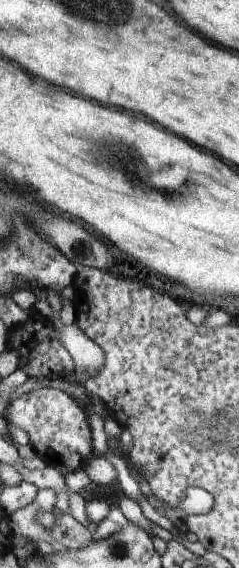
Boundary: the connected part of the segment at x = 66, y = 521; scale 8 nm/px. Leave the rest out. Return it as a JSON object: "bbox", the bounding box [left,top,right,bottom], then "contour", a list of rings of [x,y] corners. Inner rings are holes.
{"bbox":[50,511,94,550],"contour":[[[55,511],[56,523],[50,527],[52,539],[68,550],[88,547],[94,540],[94,530],[78,523],[70,512]]]}

